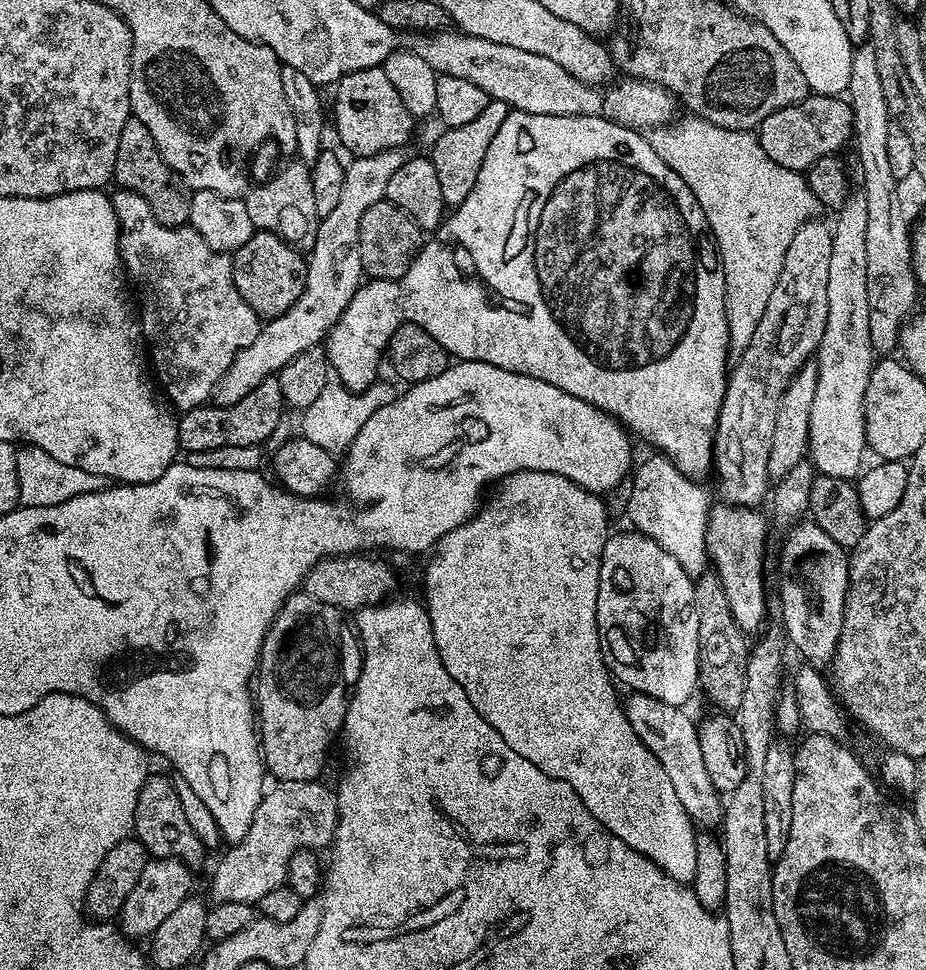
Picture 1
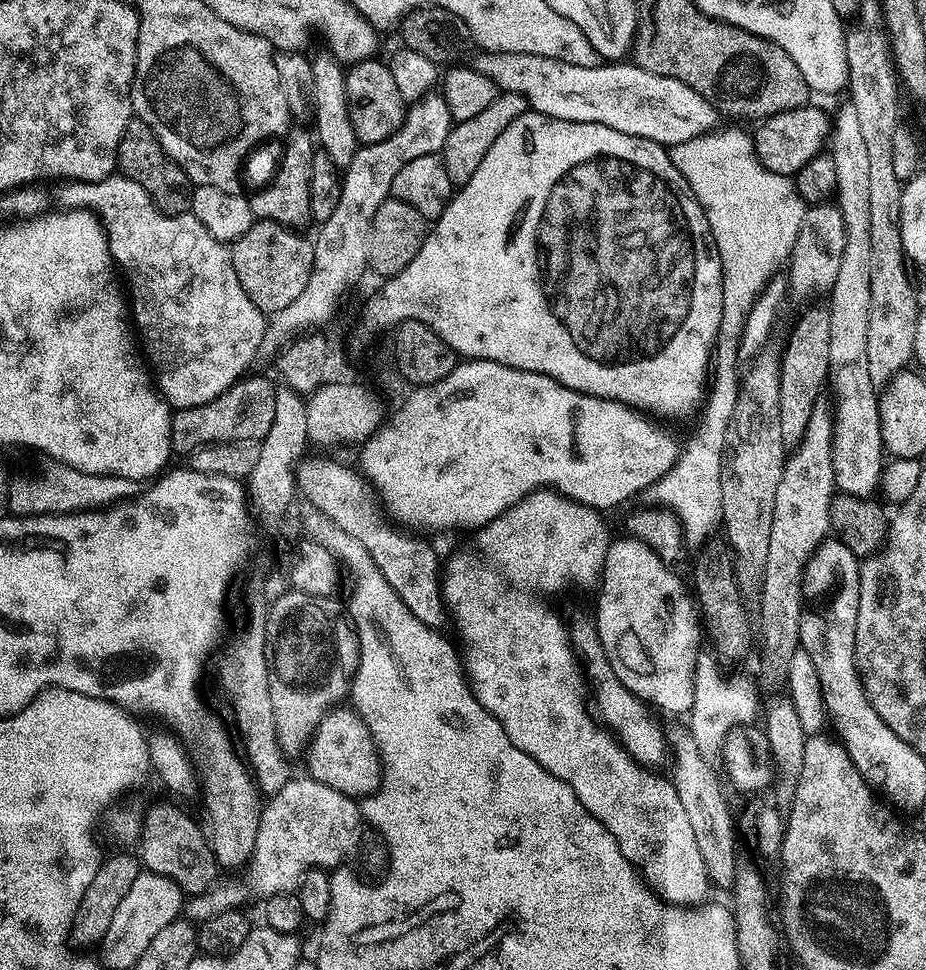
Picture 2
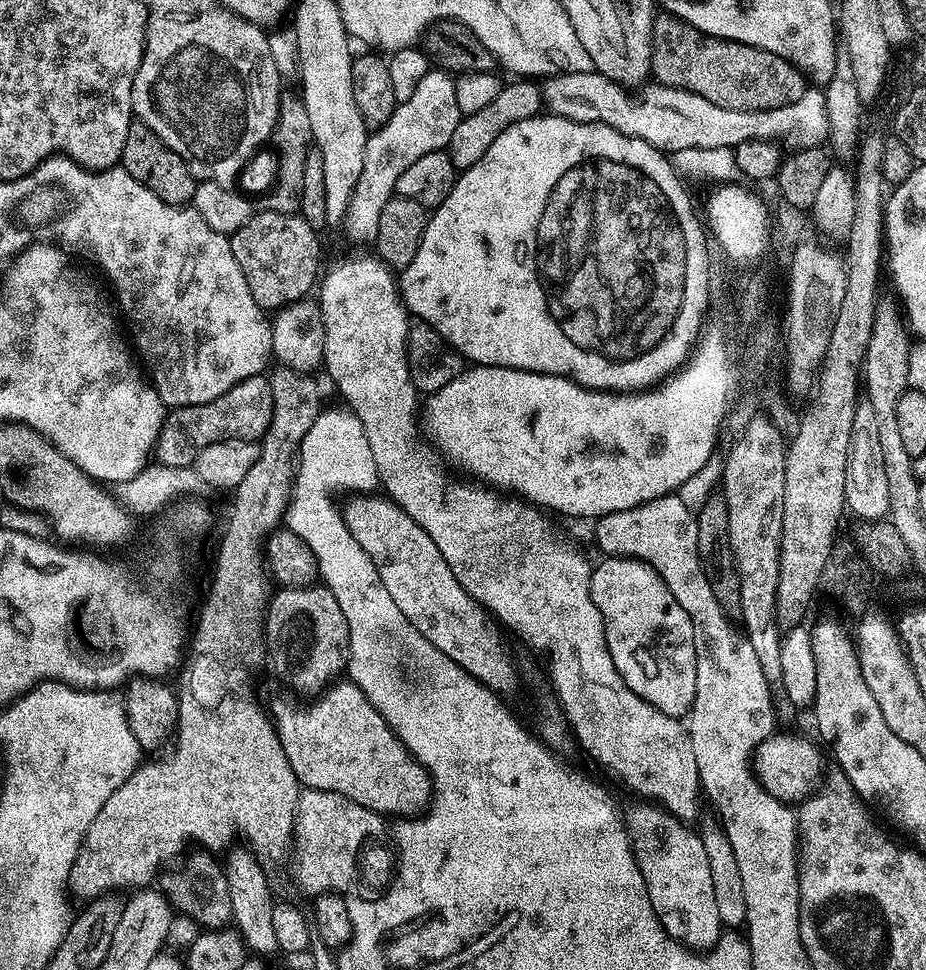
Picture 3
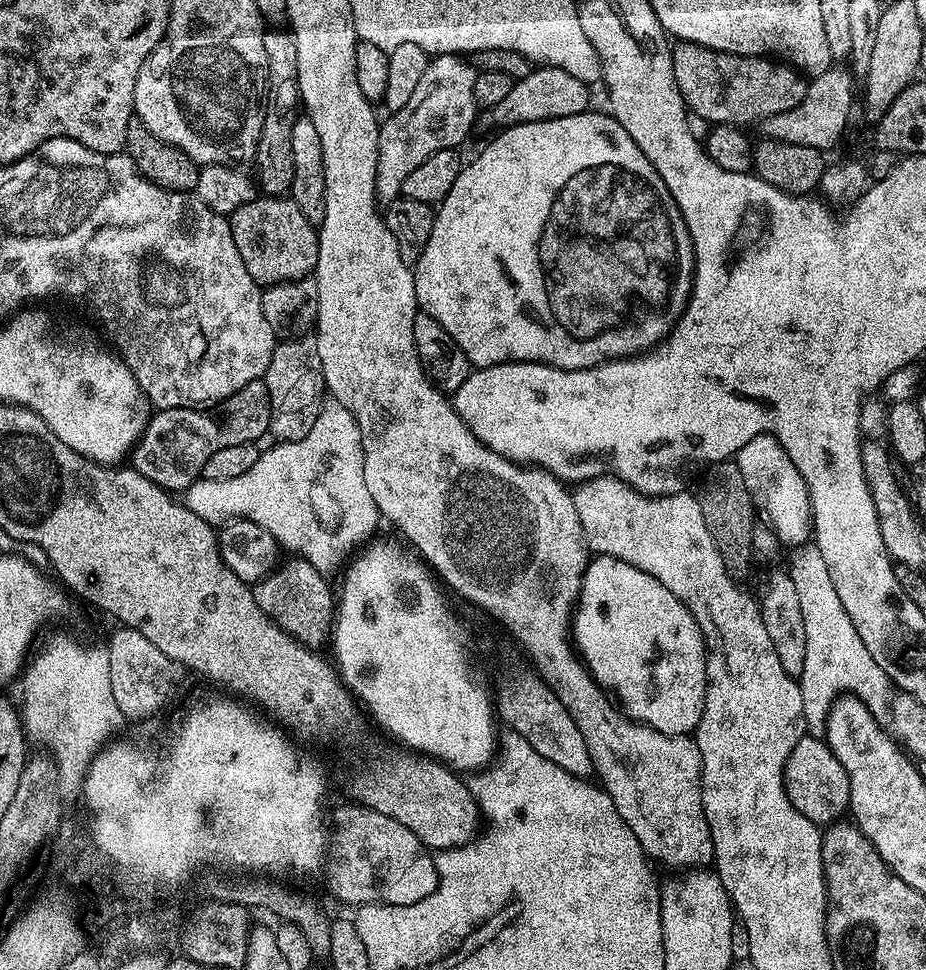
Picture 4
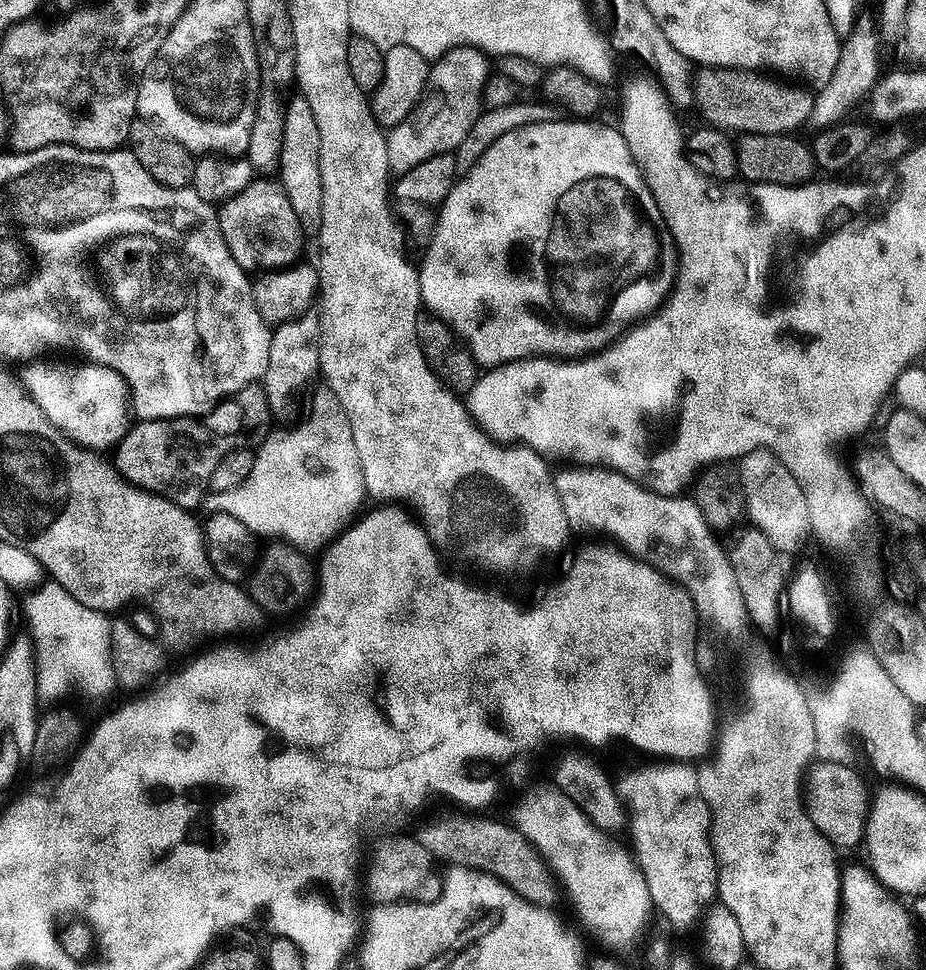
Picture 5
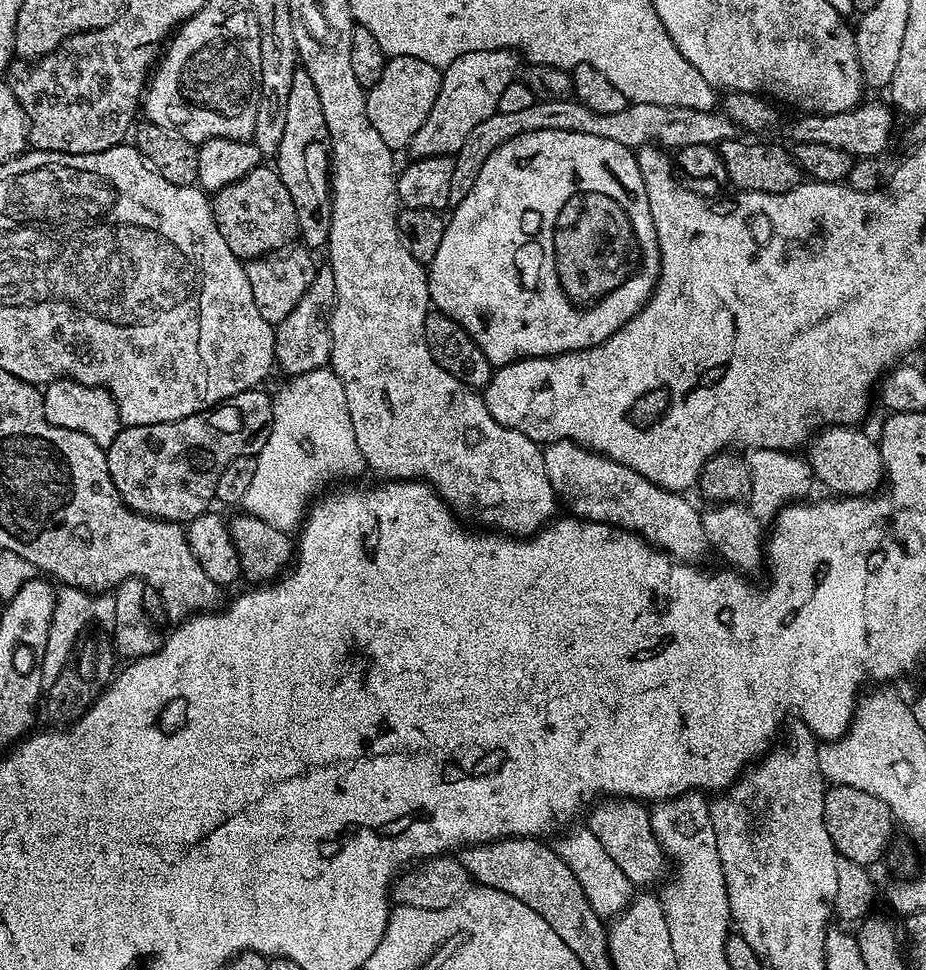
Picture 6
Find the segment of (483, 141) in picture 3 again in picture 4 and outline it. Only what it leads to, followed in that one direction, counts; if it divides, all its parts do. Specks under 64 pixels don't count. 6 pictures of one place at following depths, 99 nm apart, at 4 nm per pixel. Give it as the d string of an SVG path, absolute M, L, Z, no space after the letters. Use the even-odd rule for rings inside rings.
M536 66L530 74L526 74L526 78L512 83L510 91L496 105L483 109L479 113L478 124L479 127L492 128L491 130L503 130L526 122L542 122L587 112L590 108L588 92L589 85L566 74L566 70Z

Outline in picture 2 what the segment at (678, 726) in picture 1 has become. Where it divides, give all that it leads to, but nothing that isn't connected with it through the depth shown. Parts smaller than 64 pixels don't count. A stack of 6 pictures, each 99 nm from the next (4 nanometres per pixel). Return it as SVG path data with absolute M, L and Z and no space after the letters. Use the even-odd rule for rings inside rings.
M684 734L674 740L674 760L680 766L680 780L675 781L678 799L686 809L690 826L694 830L694 838L698 841L698 850L702 853L702 862L706 862L706 874L709 885L720 892L731 893L735 886L735 878L742 861L736 857L736 824L732 821L732 808L720 789L709 761L700 753L694 738Z

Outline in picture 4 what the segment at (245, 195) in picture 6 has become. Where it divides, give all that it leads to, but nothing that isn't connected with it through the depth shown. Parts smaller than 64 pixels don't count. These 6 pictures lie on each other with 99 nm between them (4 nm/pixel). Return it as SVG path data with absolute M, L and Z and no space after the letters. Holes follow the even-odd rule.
M261 195L246 202L230 217L234 246L242 254L242 262L250 278L261 286L290 284L311 277L316 271L320 238L317 229L302 215L290 198Z

